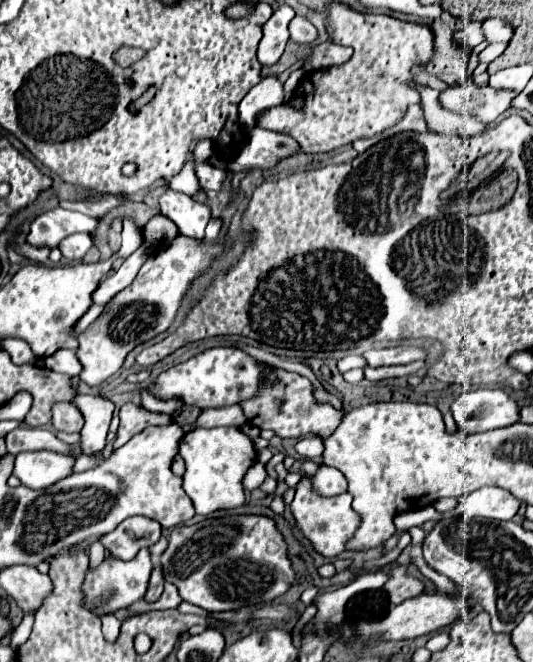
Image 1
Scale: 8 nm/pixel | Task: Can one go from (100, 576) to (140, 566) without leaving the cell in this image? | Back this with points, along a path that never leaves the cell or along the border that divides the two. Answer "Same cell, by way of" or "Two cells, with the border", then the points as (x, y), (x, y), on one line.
Same cell, by way of (120, 570)

